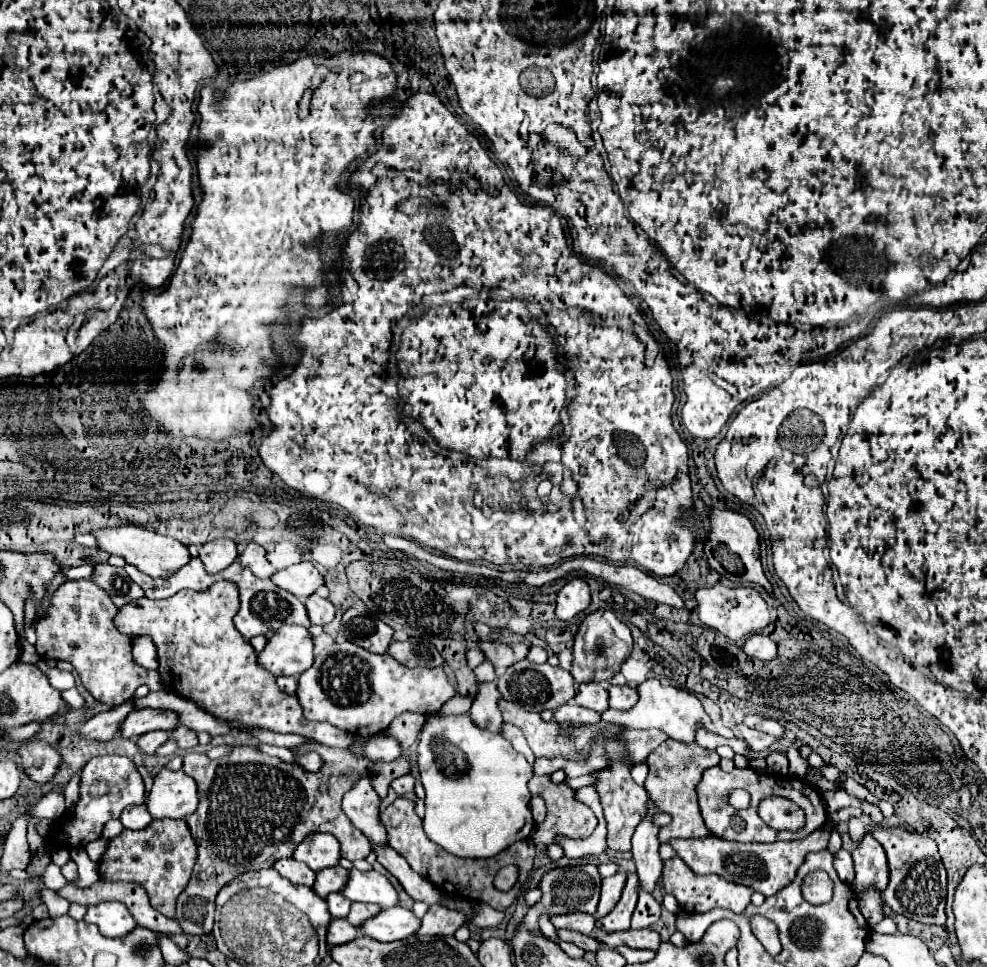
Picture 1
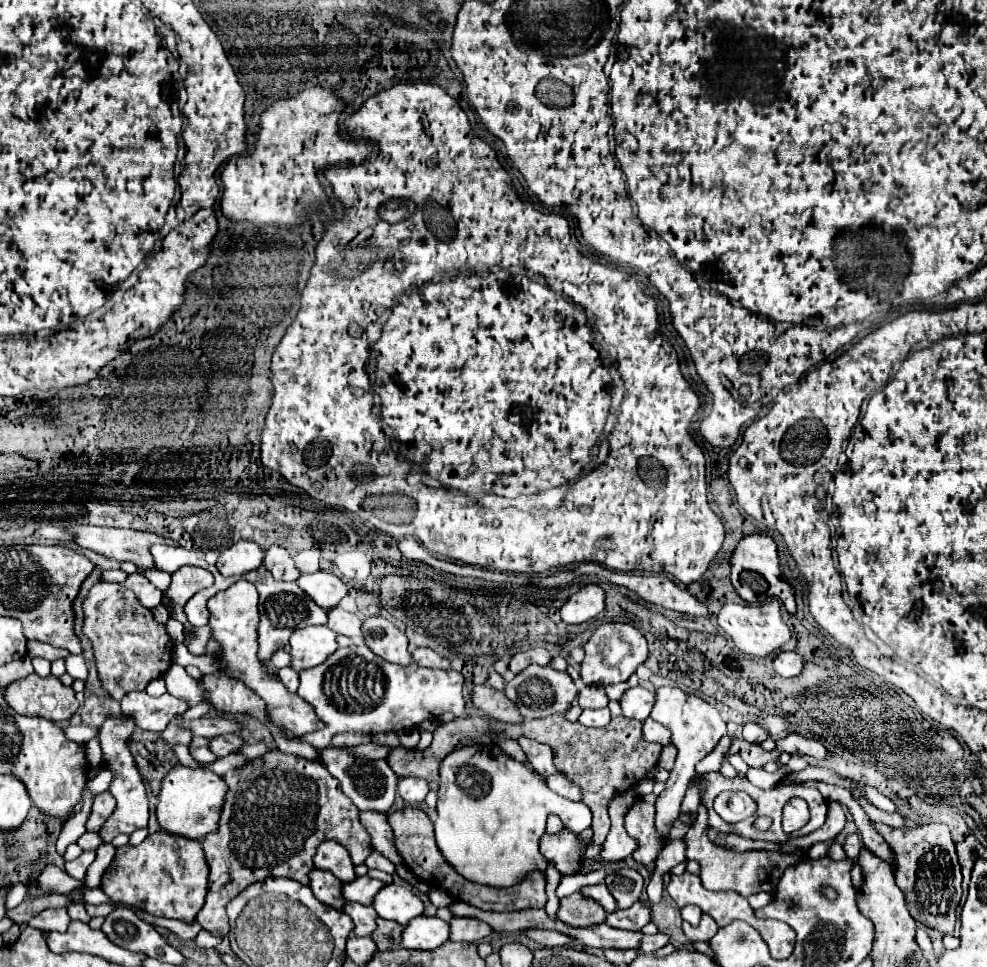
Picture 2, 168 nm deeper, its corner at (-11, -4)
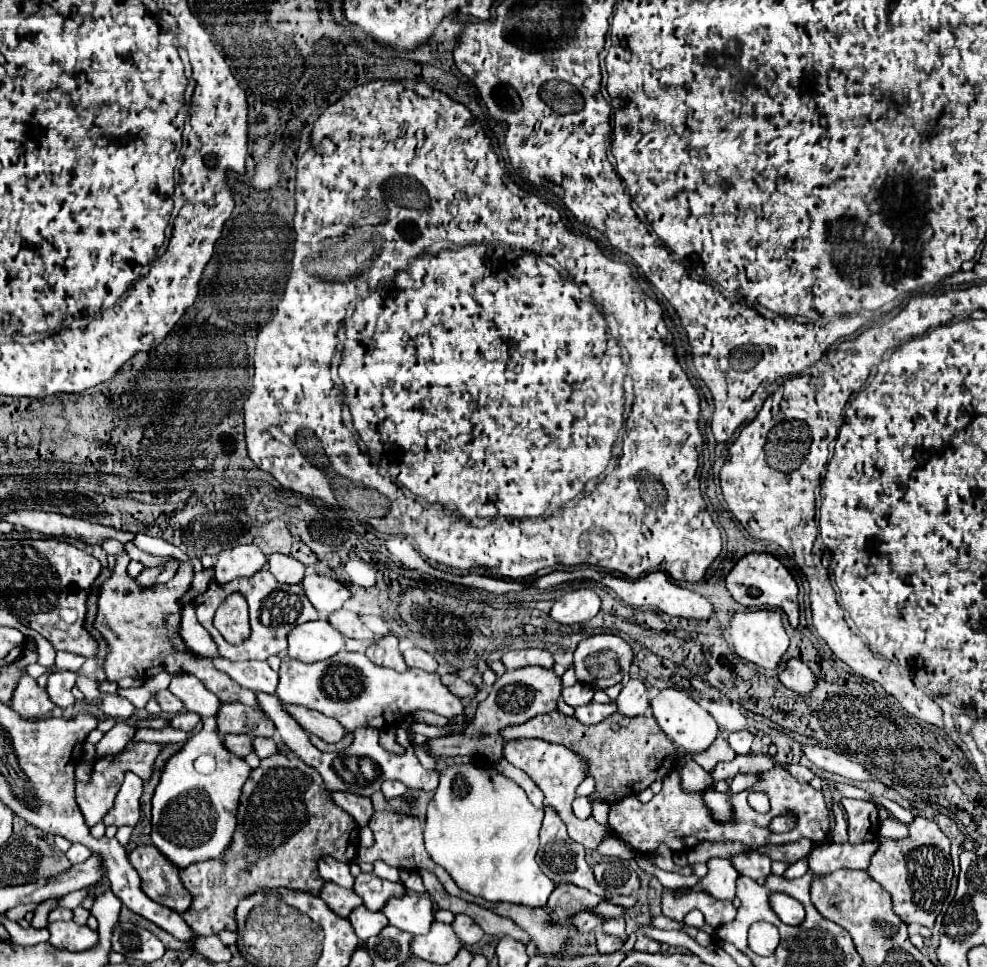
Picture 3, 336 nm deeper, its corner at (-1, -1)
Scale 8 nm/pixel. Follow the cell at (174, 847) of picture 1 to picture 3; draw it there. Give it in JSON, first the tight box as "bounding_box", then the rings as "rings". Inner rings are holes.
{"bounding_box":[129,846,191,914],"rings":[[[137,846],[129,854],[129,862],[141,876],[143,892],[179,914],[183,914],[191,906],[191,894],[179,880],[179,870],[169,864],[169,860],[153,846]]]}

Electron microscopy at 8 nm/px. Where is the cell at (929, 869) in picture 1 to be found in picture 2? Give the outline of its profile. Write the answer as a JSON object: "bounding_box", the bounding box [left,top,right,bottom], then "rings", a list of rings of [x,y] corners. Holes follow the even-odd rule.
{"bounding_box":[877,823,961,933],"rings":[[[881,823],[881,827],[877,825],[877,831],[895,851],[897,869],[893,875],[897,887],[905,895],[905,903],[911,917],[941,933],[953,933],[957,907],[961,901],[961,867],[957,861],[955,843],[949,835],[949,829],[937,823],[921,825],[915,829],[909,827],[895,829]]]}

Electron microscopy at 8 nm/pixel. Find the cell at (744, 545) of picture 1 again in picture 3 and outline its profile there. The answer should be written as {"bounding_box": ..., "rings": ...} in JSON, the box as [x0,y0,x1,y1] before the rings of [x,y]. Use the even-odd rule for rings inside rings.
{"bounding_box":[727,554,799,628],"rings":[[[747,554],[747,556],[743,556],[727,576],[727,590],[731,592],[731,596],[741,606],[747,606],[747,608],[755,608],[755,606],[781,608],[787,614],[791,626],[793,628],[799,626],[797,582],[793,580],[791,572],[775,556],[771,556],[771,554]]]}

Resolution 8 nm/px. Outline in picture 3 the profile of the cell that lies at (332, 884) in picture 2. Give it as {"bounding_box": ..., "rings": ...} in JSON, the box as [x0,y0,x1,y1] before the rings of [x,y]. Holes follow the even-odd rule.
{"bounding_box":[319,882,361,918],"rings":[[[327,882],[325,888],[321,890],[319,894],[323,898],[323,902],[327,902],[327,906],[339,914],[341,918],[347,918],[355,908],[361,906],[361,898],[353,892],[353,890],[347,890],[347,888],[341,888],[337,884],[331,884]]]}

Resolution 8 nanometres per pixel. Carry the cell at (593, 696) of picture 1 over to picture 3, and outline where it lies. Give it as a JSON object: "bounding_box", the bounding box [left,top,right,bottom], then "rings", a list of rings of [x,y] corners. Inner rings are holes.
{"bounding_box":[561,682,595,708],"rings":[[[577,682],[577,684],[575,684],[575,686],[571,686],[571,688],[563,688],[561,698],[563,698],[569,706],[577,708],[577,706],[587,704],[587,702],[593,698],[593,692],[595,692],[595,688],[593,688],[593,686]]]}

